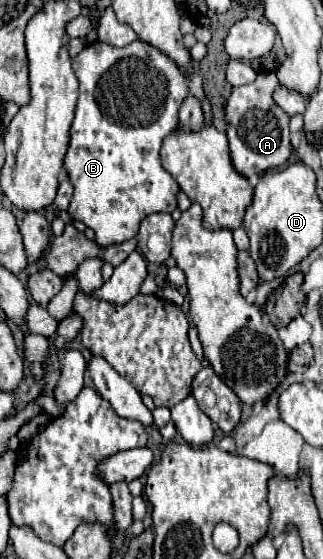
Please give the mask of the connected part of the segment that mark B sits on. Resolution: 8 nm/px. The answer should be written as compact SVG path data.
M133 41L127 47L111 47L107 43L89 43L73 57L73 71L79 79L79 99L75 119L71 123L69 151L65 157L67 175L75 187L69 213L95 231L97 245L107 249L133 239L139 233L143 217L151 213L173 213L177 209L177 181L163 169L159 149L163 139L179 127L179 107L189 95L187 77L163 51Z

